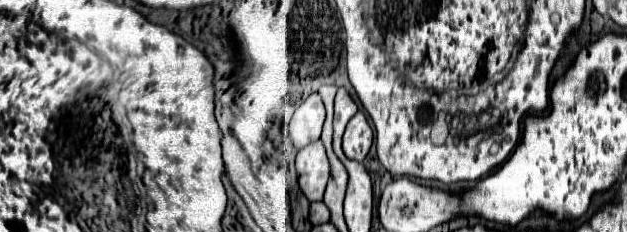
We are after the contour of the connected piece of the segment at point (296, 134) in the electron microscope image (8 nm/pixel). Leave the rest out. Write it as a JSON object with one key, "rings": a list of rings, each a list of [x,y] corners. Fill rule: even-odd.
{"rings":[[[313,93],[301,103],[301,107],[295,111],[287,127],[287,135],[291,137],[293,147],[303,149],[305,145],[317,141],[321,135],[323,121],[325,121],[325,107],[321,103],[321,97]]]}

